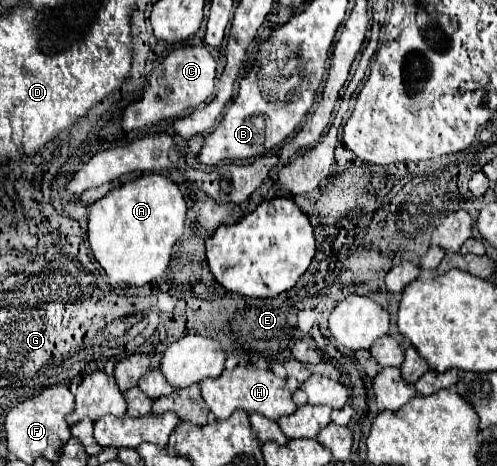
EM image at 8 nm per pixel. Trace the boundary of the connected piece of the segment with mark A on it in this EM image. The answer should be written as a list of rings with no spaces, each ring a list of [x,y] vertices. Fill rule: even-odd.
[[[141,175],[117,189],[111,189],[105,197],[89,205],[87,241],[95,261],[105,271],[111,287],[141,287],[161,277],[169,265],[173,245],[181,239],[185,229],[185,199],[179,187],[163,175]]]

